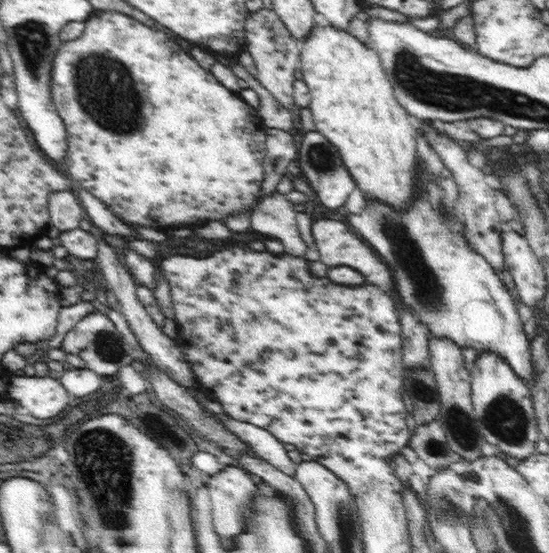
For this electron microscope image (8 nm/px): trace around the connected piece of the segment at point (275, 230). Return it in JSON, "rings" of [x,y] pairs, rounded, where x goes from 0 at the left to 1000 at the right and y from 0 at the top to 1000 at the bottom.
{"rings":[[[494,344],[459,382],[455,414],[508,434],[525,459],[556,461],[557,443],[541,418],[539,385],[519,351]]]}

